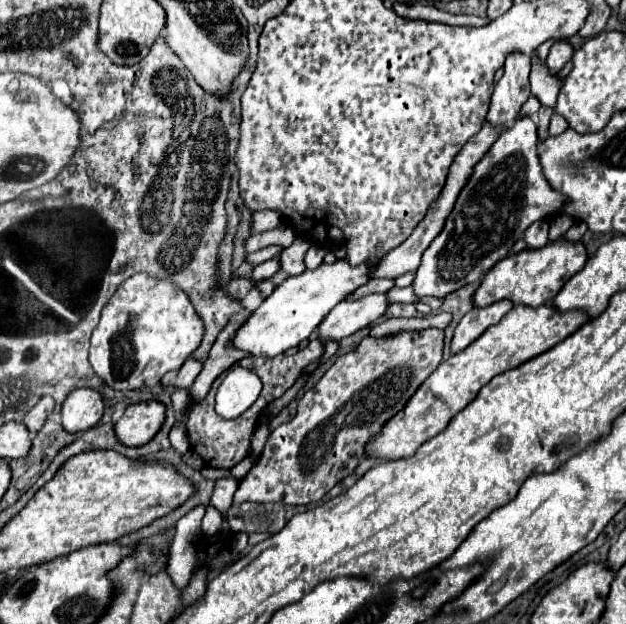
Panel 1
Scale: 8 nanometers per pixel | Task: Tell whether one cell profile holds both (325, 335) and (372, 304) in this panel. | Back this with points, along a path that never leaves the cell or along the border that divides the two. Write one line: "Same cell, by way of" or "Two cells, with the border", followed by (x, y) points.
Same cell, by way of (347, 326)

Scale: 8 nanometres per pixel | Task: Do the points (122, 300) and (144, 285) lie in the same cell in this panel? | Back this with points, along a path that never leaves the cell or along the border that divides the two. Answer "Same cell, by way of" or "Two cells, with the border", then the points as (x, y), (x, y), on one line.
Same cell, by way of (135, 305)

